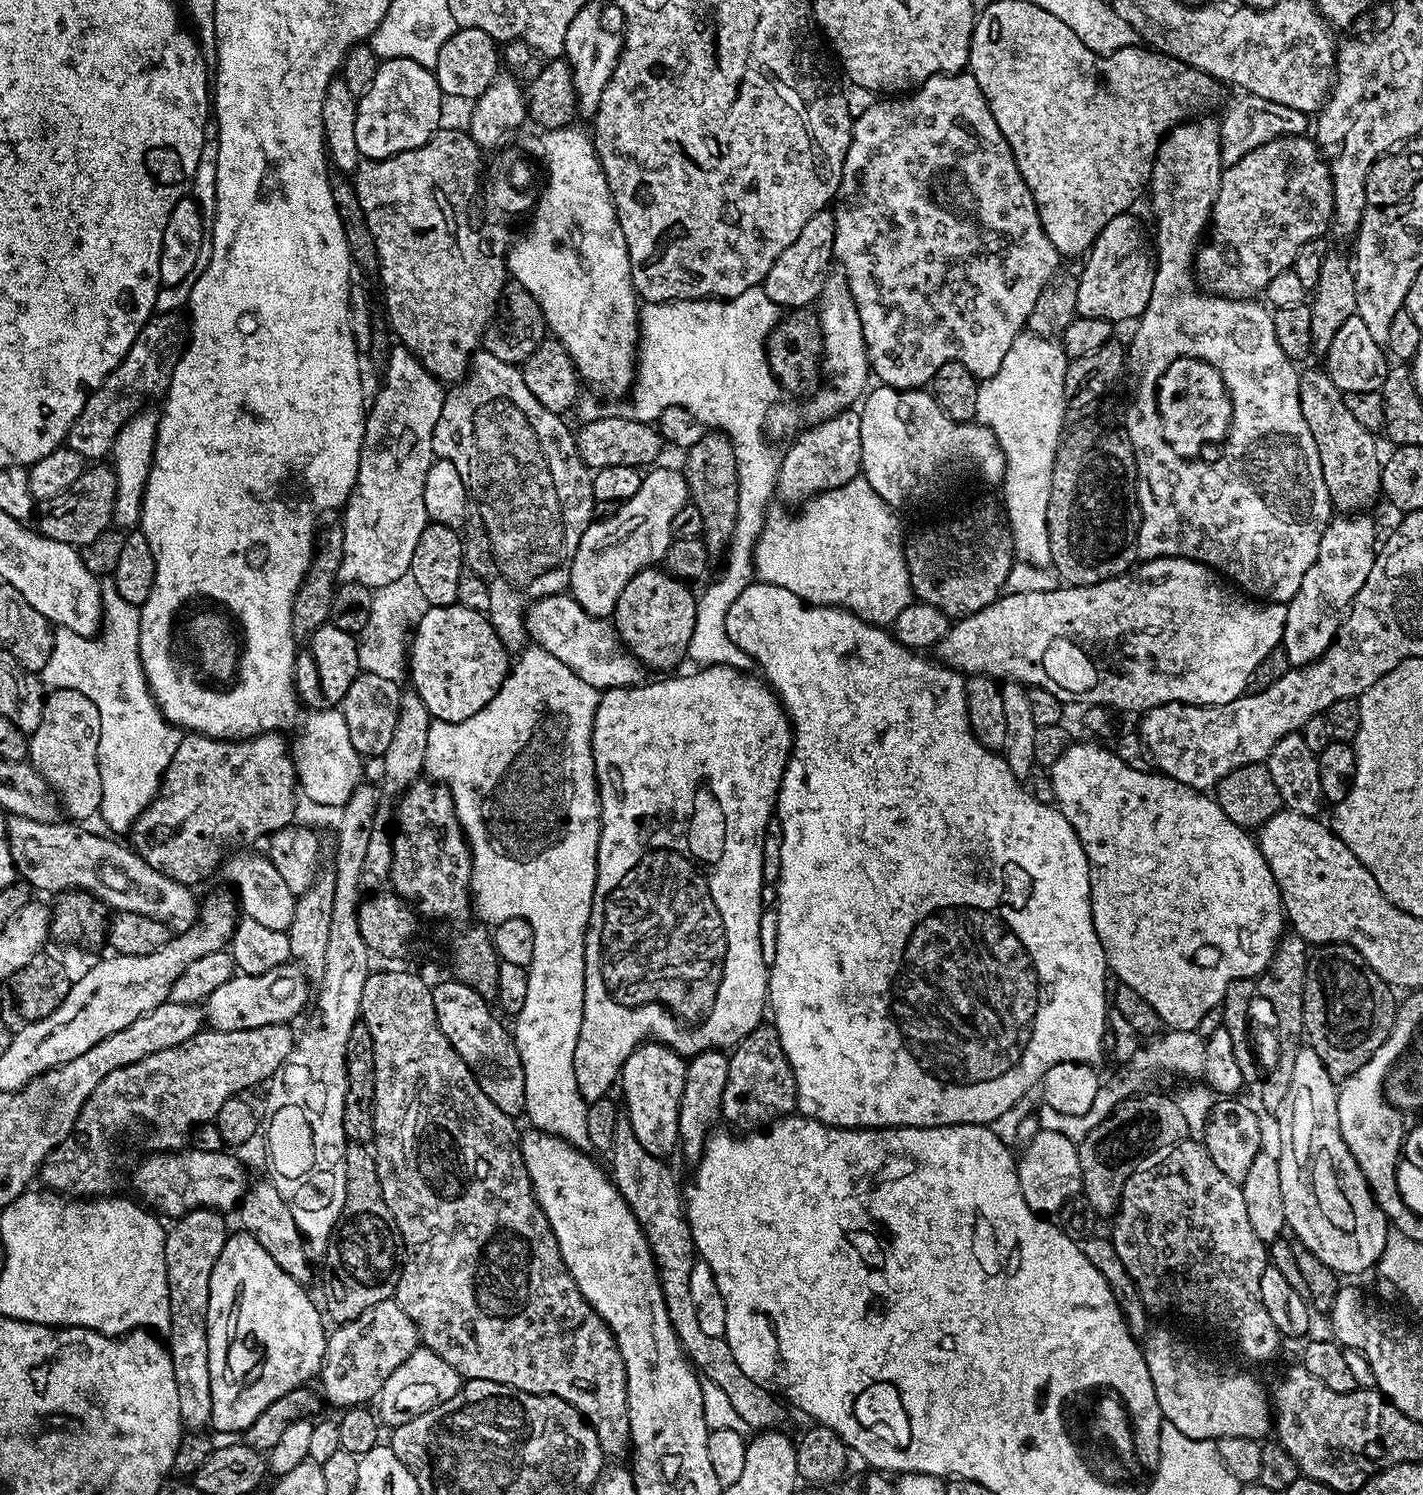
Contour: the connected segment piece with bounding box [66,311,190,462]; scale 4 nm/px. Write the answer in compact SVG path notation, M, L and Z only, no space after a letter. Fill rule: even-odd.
M175 311L160 312L152 315L142 326L138 338L125 354L124 361L104 379L104 385L97 388L88 397L86 406L68 431L67 447L82 454L85 461L100 462L112 451L112 442L131 416L145 407L147 400L159 401L168 395L172 384L174 366L186 350L186 341L190 335L189 325L183 315L176 316Z

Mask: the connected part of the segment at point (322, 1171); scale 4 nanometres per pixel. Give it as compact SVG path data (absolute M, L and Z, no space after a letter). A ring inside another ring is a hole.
M361 782L350 794L350 798L339 809L340 821L336 824L336 858L334 865L334 910L330 914L330 942L326 945L326 970L318 981L320 994L316 1002L316 1025L309 1032L299 1033L293 1043L292 1052L286 1063L279 1068L272 1079L267 1081L268 1101L264 1108L268 1111L268 1164L272 1167L270 1181L289 1204L298 1230L309 1253L323 1253L328 1246L332 1231L336 1229L342 1206L346 1202L346 1146L350 1143L344 1135L342 1114L344 1099L348 1089L346 1074L346 1046L350 1030L361 1019L362 990L370 975L368 956L370 949L362 938L358 926L360 875L365 875L366 848L369 845L371 828L374 826L375 810L378 803L378 788L374 783Z

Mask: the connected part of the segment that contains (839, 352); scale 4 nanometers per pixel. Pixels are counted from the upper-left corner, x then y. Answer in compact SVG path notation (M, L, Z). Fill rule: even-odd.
M832 274L825 279L824 291L818 297L818 319L822 337L822 372L828 375L828 384L832 388L821 387L811 393L808 399L812 400L804 404L804 416L808 424L816 424L836 412L851 409L865 395L870 381L862 326L852 296L848 293L848 281L843 275Z

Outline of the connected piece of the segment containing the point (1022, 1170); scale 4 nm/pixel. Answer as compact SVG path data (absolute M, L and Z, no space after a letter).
M1041 1130L1032 1141L1023 1145L1021 1152L1024 1153L1019 1153L1016 1162L1018 1186L1022 1186L1022 1198L1026 1198L1026 1206L1030 1206L1030 1210L1037 1214L1056 1214L1069 1198L1081 1195L1084 1179L1077 1141L1054 1130Z

